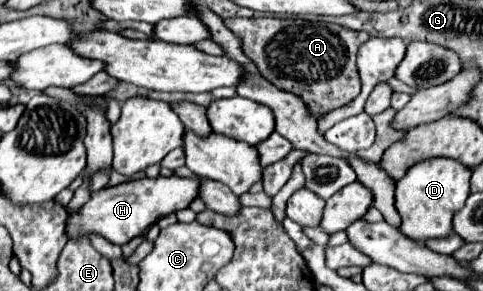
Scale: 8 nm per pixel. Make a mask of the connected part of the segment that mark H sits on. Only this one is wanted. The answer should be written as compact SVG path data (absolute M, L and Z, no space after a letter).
M177 175L157 177L157 179L135 179L123 185L107 187L91 193L91 199L79 209L79 213L69 215L67 235L89 235L99 233L115 245L129 243L133 237L145 235L145 231L169 213L177 213L191 205L199 191L199 179L183 179Z

